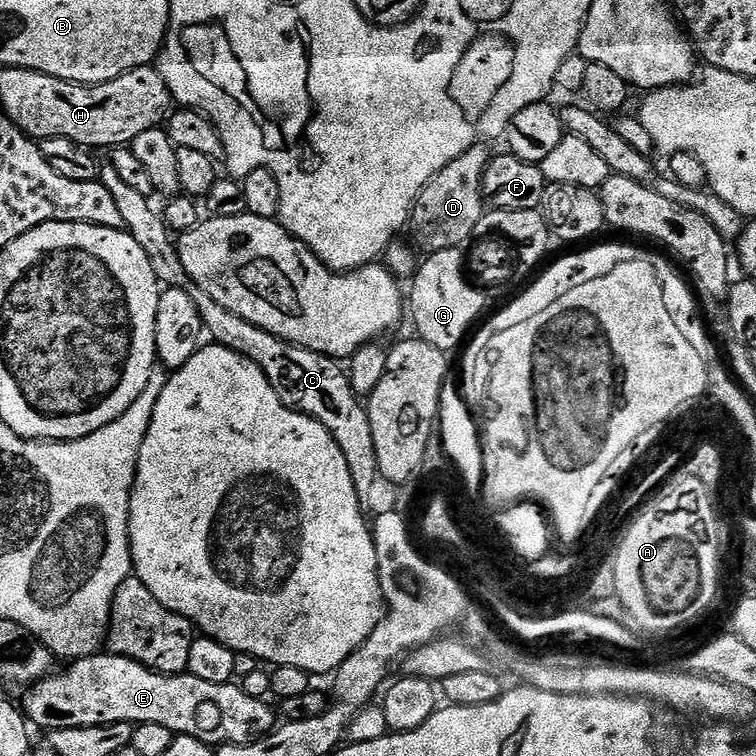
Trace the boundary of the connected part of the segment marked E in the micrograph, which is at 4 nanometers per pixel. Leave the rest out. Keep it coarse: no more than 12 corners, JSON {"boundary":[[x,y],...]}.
{"boundary":[[83,656],[23,693],[43,730],[126,722],[209,746],[277,727],[243,687]]}

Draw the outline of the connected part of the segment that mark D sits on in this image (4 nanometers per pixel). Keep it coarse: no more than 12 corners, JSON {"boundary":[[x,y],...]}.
{"boundary":[[477,142],[420,189],[410,233],[424,254],[460,248],[486,205]]}

